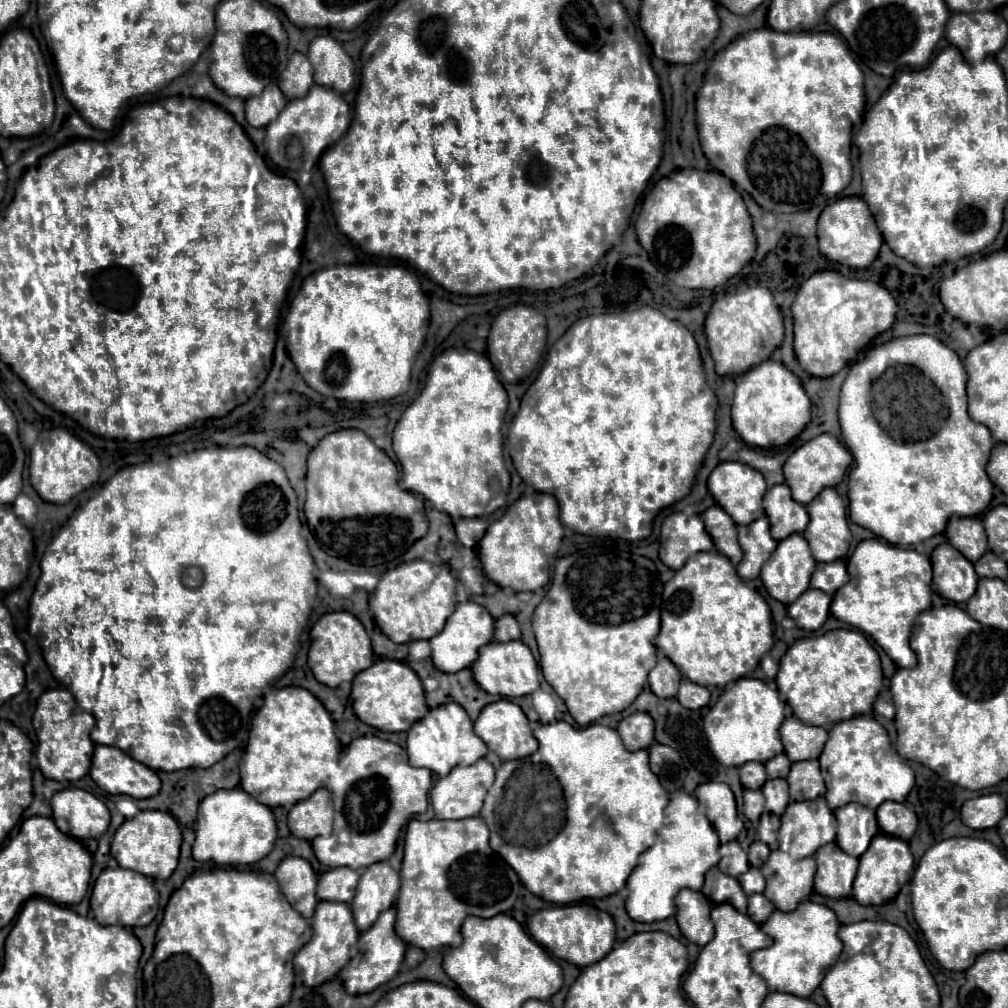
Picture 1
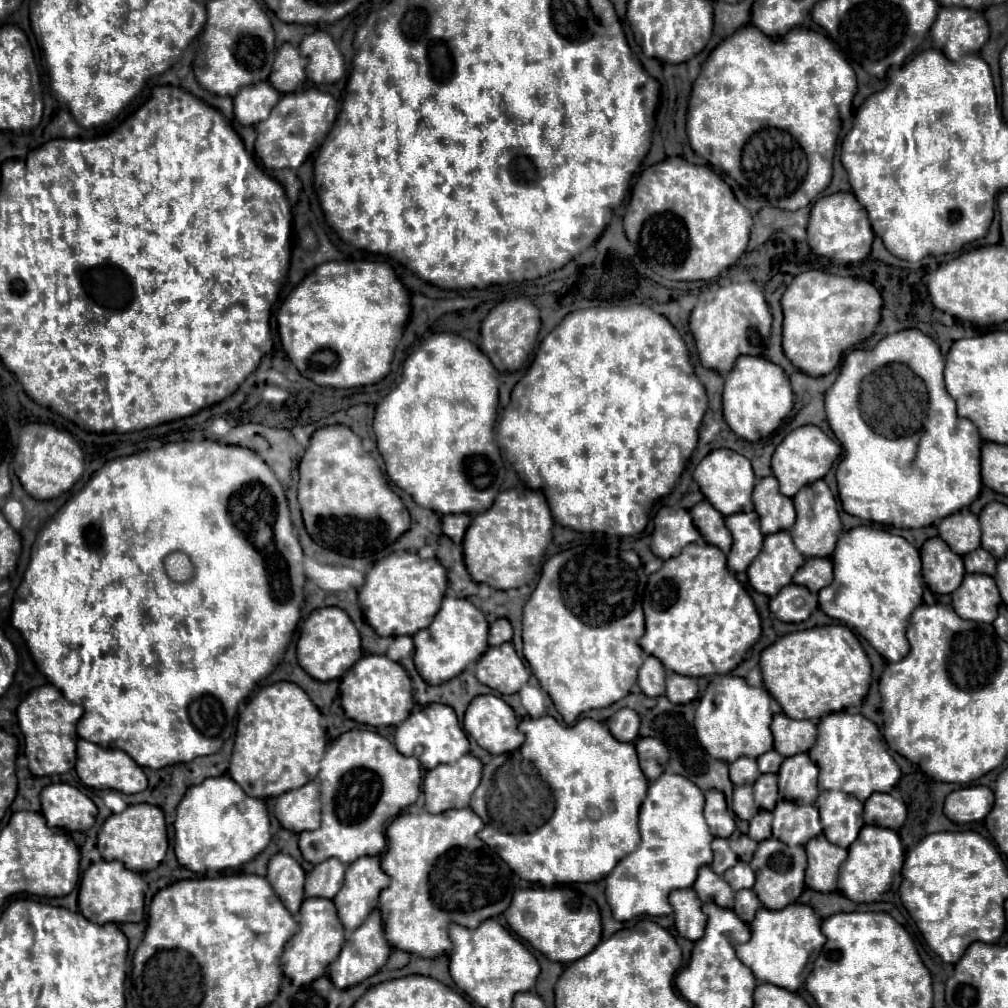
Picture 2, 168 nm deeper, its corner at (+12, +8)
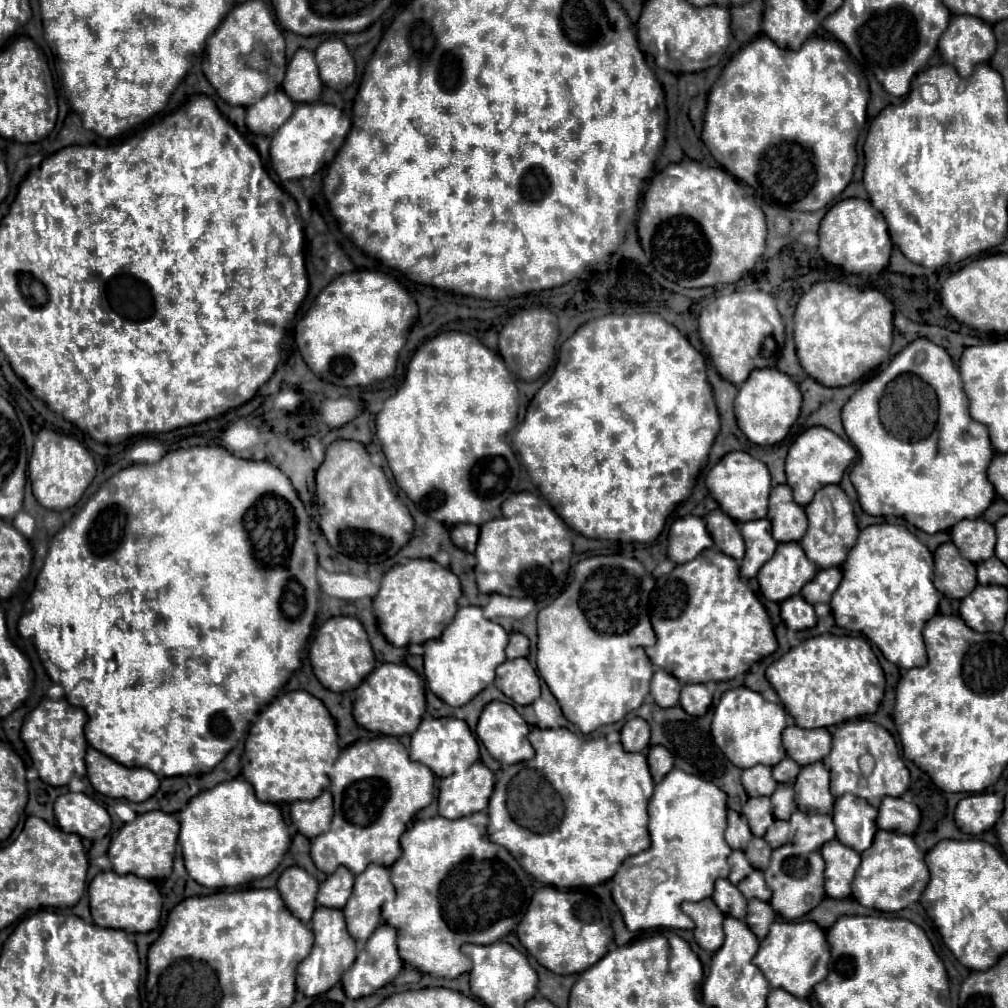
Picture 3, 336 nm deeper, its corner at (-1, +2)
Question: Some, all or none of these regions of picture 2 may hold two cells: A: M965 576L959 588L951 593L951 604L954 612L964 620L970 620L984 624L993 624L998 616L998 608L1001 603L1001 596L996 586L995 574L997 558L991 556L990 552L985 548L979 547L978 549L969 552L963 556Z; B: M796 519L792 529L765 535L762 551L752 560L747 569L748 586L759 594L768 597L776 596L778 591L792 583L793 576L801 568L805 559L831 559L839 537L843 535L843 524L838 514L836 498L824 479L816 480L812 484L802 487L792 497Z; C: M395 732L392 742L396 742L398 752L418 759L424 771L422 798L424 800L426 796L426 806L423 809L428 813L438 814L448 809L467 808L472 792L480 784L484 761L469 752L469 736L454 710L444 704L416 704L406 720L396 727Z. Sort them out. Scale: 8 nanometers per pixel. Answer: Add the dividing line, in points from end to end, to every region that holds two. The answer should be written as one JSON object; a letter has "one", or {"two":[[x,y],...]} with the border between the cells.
{"A":{"two":[[965,573],[975,572],[994,577]]},"B":{"two":[[789,531],[788,533],[794,546],[805,558]]},"C":{"two":[[469,753],[465,753],[451,763],[440,763],[436,767],[424,772]]}}

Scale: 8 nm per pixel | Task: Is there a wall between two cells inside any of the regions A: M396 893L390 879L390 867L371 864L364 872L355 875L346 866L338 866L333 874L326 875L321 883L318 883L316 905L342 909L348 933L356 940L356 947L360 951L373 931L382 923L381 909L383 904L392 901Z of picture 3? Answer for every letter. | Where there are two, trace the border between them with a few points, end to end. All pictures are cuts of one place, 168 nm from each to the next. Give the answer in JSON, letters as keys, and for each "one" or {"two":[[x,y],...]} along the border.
{"A":{"two":[[356,875],[351,893],[341,908]]}}

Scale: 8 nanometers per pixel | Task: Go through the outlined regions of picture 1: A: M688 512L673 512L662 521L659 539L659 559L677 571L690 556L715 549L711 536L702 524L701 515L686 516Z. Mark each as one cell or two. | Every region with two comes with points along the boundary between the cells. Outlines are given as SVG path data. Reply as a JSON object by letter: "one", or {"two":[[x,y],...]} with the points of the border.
{"A":"one"}

